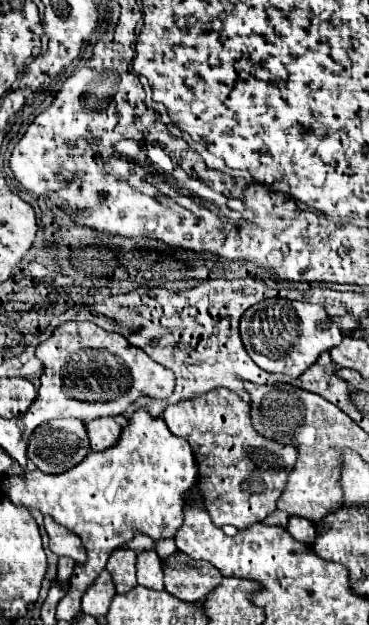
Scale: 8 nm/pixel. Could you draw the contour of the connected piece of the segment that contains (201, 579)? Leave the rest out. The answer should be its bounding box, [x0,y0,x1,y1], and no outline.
[162,553,220,601]

